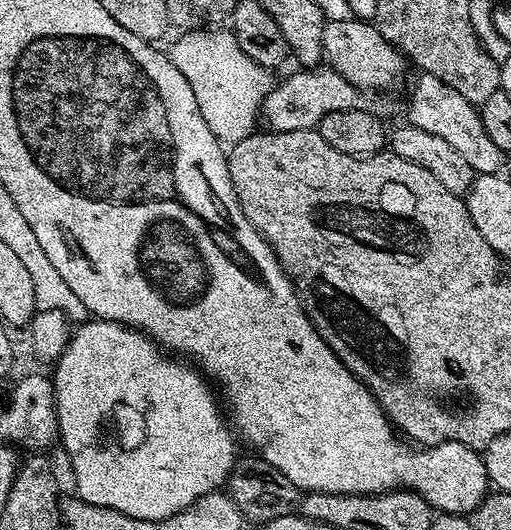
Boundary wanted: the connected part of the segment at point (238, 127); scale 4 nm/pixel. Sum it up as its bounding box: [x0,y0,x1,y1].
[167,30,275,146]

